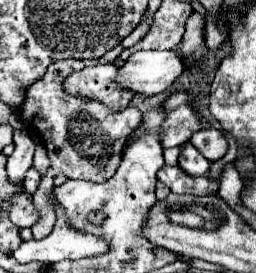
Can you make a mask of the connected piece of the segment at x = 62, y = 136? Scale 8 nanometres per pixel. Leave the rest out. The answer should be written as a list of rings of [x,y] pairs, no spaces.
[[[116,46],[106,52],[106,56],[98,59],[58,60],[46,70],[44,78],[40,78],[34,86],[26,90],[18,116],[28,130],[38,130],[42,144],[46,144],[52,162],[52,172],[46,176],[46,180],[60,172],[68,178],[82,178],[90,182],[104,182],[114,176],[122,158],[124,142],[130,132],[134,132],[134,128],[140,124],[142,112],[134,106],[128,106],[120,112],[110,112],[110,108],[106,108],[106,104],[98,104],[98,100],[78,100],[78,96],[70,96],[66,90],[62,90],[62,82],[68,74],[72,74],[72,70],[114,63],[120,52],[122,46]]]

